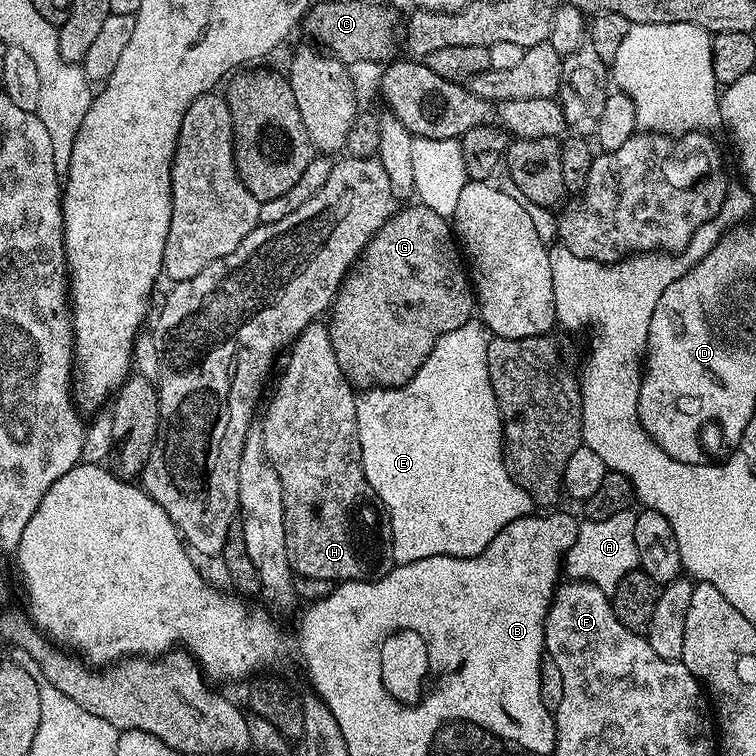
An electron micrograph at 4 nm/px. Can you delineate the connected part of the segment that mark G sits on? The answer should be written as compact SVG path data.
M423 206L416 208L404 208L397 216L389 215L385 219L384 225L376 231L375 235L365 245L362 253L362 262L364 260L364 269L356 277L347 281L346 287L339 293L338 299L330 308L330 317L332 321L326 324L330 333L331 351L338 354L339 367L343 368L345 373L350 374L350 380L353 385L364 384L368 386L383 386L386 388L401 388L416 371L426 362L430 350L450 330L458 330L458 326L469 323L474 316L474 285L470 279L469 269L462 259L461 249L458 247L457 237L454 235L454 228L445 217L439 216L434 210Z

